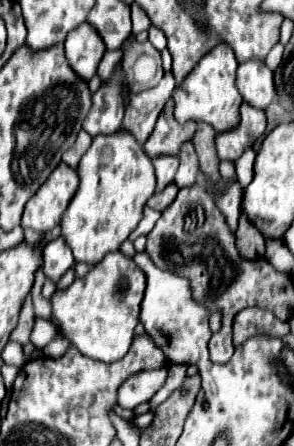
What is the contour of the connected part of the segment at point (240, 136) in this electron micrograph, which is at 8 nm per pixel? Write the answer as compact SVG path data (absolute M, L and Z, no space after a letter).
M243 103L243 105L241 105L241 123L239 123L239 127L233 129L233 131L219 133L219 135L217 135L217 141L215 141L215 143L217 143L219 159L221 159L221 161L233 161L233 163L235 163L235 161L243 155L243 151L245 151L247 147L253 147L253 145L255 145L255 141L265 133L265 127L267 127L265 113L259 111L259 109L247 107L247 103Z

